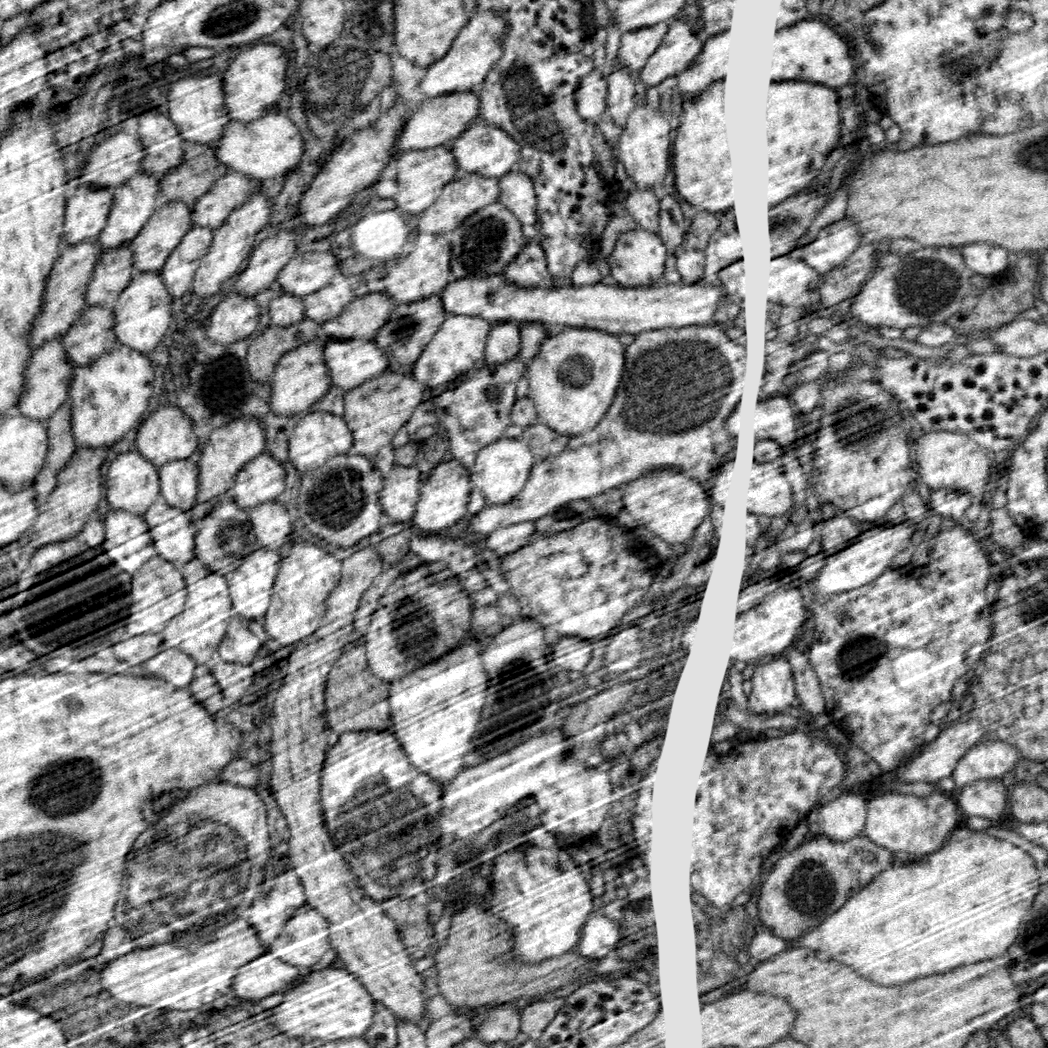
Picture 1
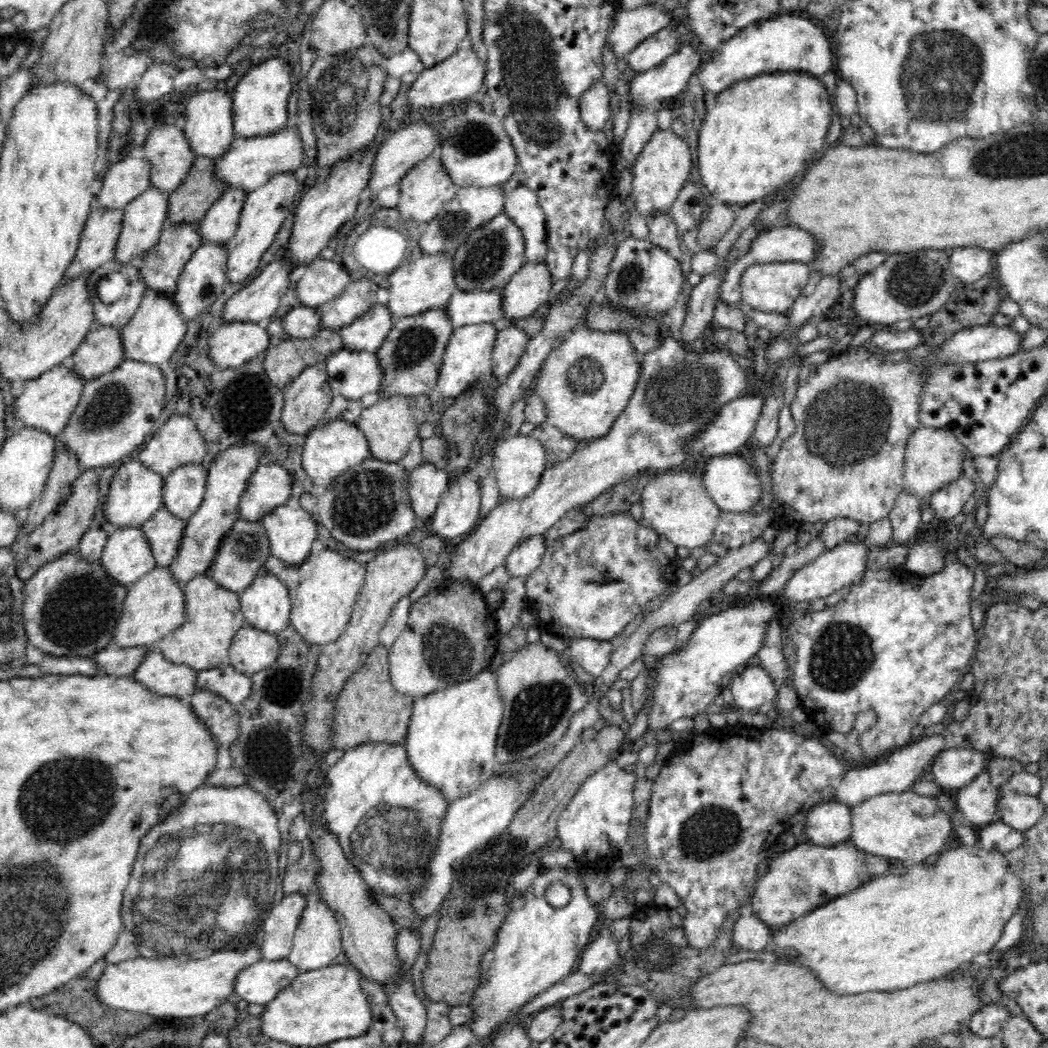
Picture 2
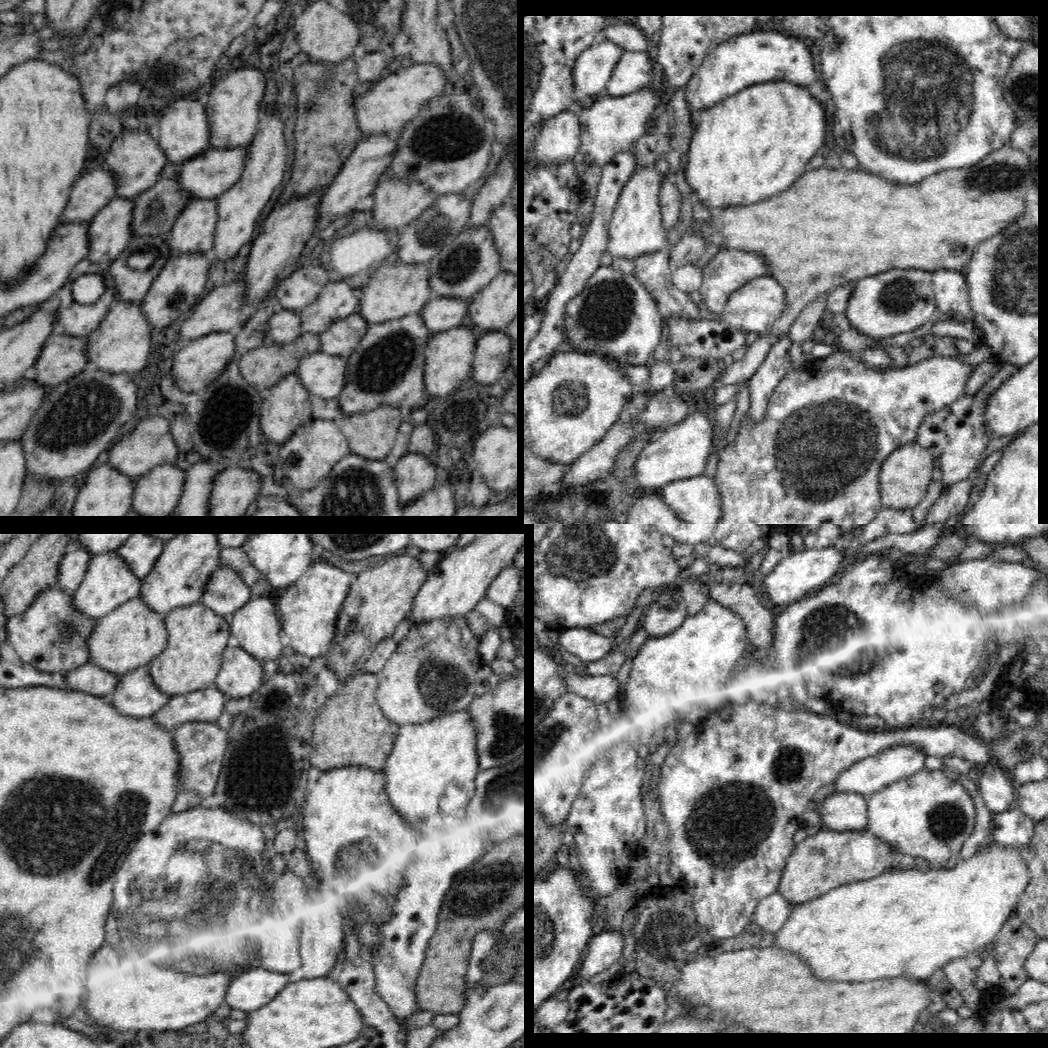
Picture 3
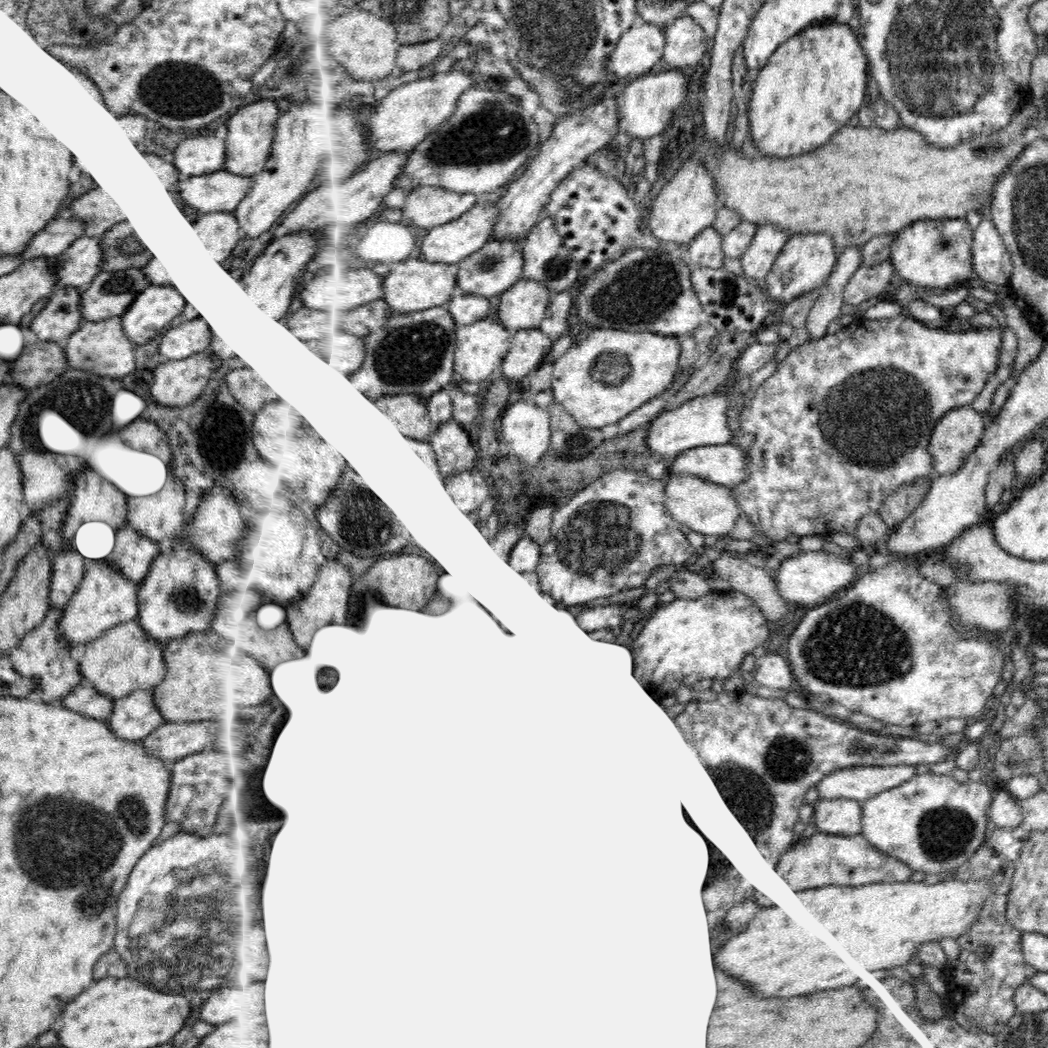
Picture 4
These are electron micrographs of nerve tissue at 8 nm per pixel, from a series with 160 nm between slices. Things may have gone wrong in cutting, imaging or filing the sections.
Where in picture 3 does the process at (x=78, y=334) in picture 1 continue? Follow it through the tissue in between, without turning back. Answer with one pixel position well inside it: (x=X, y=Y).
(x=63, y=357)

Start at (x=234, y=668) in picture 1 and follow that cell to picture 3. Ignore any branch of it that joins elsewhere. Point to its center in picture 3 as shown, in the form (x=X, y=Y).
(x=205, y=705)

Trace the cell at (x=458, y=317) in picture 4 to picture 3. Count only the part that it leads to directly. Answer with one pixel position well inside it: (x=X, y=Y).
(x=439, y=314)

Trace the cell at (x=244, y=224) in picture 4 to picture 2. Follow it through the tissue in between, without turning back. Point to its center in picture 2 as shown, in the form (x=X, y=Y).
(x=265, y=209)

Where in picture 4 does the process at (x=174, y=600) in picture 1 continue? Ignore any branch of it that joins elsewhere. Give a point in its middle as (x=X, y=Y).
(x=126, y=660)

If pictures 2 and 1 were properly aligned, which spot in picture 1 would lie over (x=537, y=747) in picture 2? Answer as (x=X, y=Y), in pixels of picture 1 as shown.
(x=510, y=744)

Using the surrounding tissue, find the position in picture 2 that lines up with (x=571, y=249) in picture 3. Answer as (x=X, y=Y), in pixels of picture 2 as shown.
(x=591, y=230)

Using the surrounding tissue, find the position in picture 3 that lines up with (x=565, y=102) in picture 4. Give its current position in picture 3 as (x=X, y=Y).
(x=511, y=108)

